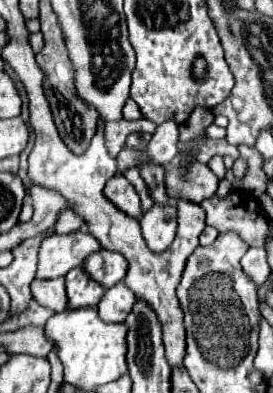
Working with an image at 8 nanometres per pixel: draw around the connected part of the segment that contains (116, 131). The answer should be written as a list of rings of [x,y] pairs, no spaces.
[[[138,119],[138,121],[108,121],[106,123],[106,145],[112,157],[118,155],[118,151],[124,147],[124,139],[134,133],[134,131],[142,131],[142,133],[154,133],[156,125],[146,121],[146,119]]]

